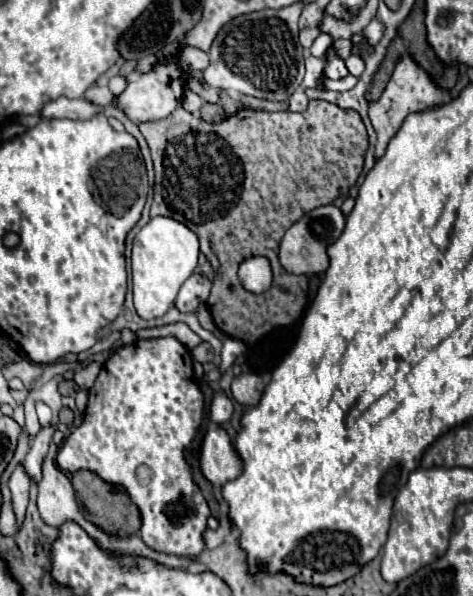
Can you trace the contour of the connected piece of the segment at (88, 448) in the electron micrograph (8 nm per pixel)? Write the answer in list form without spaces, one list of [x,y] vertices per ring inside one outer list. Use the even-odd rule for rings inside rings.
[[[156,338],[156,340],[136,340],[118,348],[100,370],[96,384],[90,388],[88,406],[84,420],[74,432],[64,440],[58,450],[56,464],[64,472],[76,472],[80,468],[96,472],[102,480],[110,484],[120,484],[128,490],[132,502],[142,514],[142,540],[158,550],[176,556],[198,556],[204,550],[204,530],[210,518],[210,508],[192,480],[190,466],[184,458],[184,450],[192,444],[198,428],[204,420],[204,396],[196,384],[192,370],[192,356],[186,346],[176,338]],[[146,464],[152,470],[148,484],[140,484],[136,468]]]

